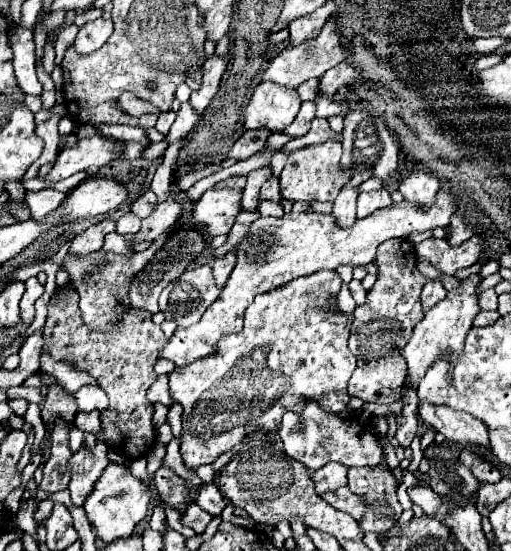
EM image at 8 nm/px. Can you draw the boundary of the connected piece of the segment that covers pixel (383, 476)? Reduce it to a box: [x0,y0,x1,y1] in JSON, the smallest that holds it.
[349,468,403,534]

